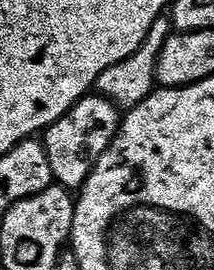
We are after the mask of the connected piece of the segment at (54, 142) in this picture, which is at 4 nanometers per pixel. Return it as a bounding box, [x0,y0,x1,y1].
[42,93,122,192]

